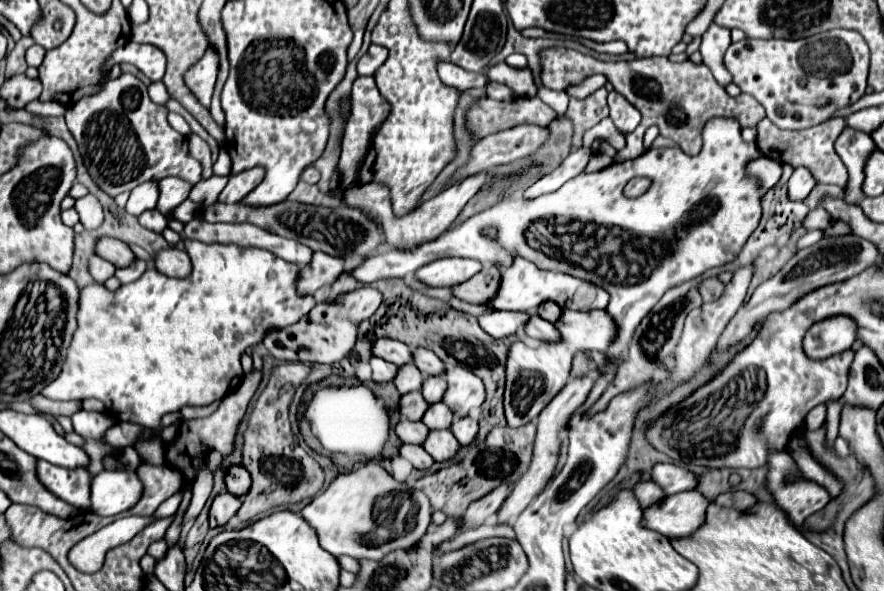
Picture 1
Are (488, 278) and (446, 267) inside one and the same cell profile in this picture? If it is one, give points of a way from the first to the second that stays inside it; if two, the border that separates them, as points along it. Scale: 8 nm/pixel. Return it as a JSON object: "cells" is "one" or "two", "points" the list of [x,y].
{"cells":"two","points":[[452,287],[456,286],[457,284],[466,282],[471,277],[475,276],[475,274],[480,272],[484,267]]}

